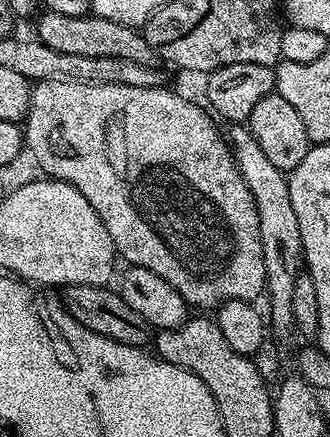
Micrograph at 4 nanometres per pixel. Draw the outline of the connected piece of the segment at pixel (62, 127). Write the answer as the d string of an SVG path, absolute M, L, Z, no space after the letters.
M71 81L37 82L30 91L30 113L24 122L25 148L34 156L35 163L46 172L43 174L47 178L68 182L72 187L76 187L76 191L80 191L80 195L84 195L84 199L88 199L88 203L92 203L92 211L96 211L96 215L100 215L100 223L108 227L108 235L112 235L117 256L121 260L123 257L127 266L135 265L145 267L148 271L156 271L156 275L160 275L164 283L172 283L172 287L180 291L187 306L194 308L195 305L198 308L195 310L210 311L226 301L257 302L257 297L263 296L266 287L266 268L264 247L260 243L260 219L252 191L240 175L238 163L227 138L218 134L218 129L214 126L215 118L201 104L193 105L192 102L185 101L180 94L166 88L124 87Z

